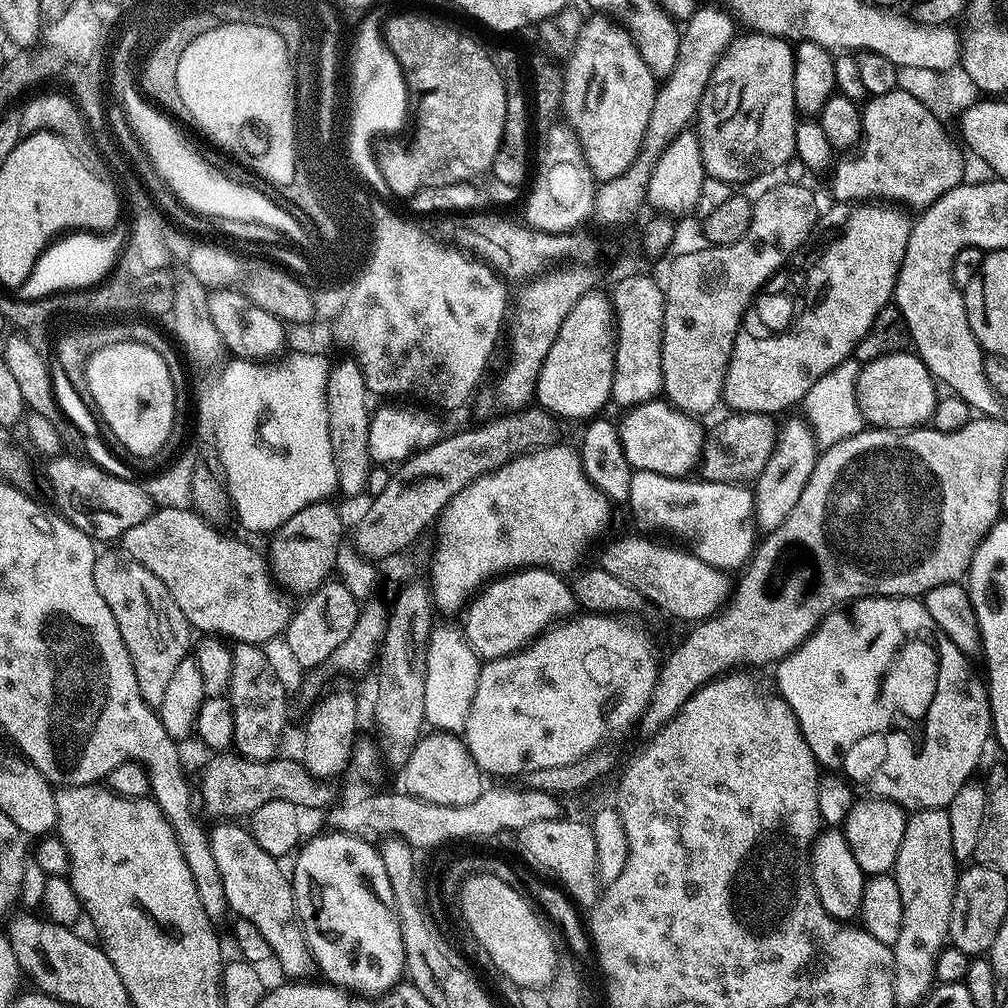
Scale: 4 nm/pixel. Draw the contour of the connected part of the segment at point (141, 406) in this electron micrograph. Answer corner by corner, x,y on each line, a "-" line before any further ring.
118,342
117,345
102,346
88,357
84,368
84,377
88,383
88,396
102,421
103,427
112,431
112,436
132,455
132,458
153,456
162,450
170,438
174,426
174,383
166,370
166,363
155,350
138,342

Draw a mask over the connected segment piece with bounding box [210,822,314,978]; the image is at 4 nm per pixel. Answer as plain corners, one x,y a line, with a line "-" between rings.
216,822
210,828
210,839
212,841
212,853
214,862
218,862
218,874
222,874
222,886
226,890
226,905
229,909
236,911
235,915
246,922
254,922
258,930
270,942
272,960
280,963
280,968
288,978
304,978
308,967
313,967
312,953
308,951
308,943
304,937
304,930
300,926
300,919
296,916
296,899
292,893
292,881
289,873
280,869
281,861
277,857
266,854
258,842
254,842
251,831
244,828
240,822

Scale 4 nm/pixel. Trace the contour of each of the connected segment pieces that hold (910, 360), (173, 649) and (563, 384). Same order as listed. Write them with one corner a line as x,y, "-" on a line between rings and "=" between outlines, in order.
905,350
863,365
856,393
860,413
871,427
907,430
927,425
931,421
938,401
936,388
937,381
932,379
920,357
=
116,546
109,548
112,548
109,552
101,551
94,562
94,586
98,586
98,594
106,598
106,606
110,606
114,622
118,622
142,698
146,698
151,708
159,709
178,662
190,654
194,632
161,580
154,578
154,574
128,552
=
593,290
578,298
566,314
562,322
562,330
558,330
558,338
550,346
544,359
542,370
538,374
536,383
535,403
551,413
553,416
564,420
581,420
587,422
604,408
604,403
609,403
612,395
612,379
614,378
614,358
616,357
616,317
612,314
612,301
599,290

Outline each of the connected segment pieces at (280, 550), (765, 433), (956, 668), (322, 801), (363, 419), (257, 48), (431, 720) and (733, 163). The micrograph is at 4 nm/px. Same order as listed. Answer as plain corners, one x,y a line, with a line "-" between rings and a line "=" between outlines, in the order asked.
319,500
317,504
298,510
290,522
276,529
274,536
277,540
272,544
270,563
277,581
285,589
307,594
315,592
333,575
338,550
342,547
343,540
340,539
344,536
344,520
332,502
=
736,412
728,414
724,421
713,432
709,431
704,437
704,449
700,451
698,472
705,480
713,480
715,484
744,484
755,481
760,471
766,466
770,454
776,448
778,424
771,415
762,412
=
863,596
861,600
851,601
847,610
833,610
816,625
816,631
792,653
775,665
776,688
779,699
785,700
796,715
800,724
800,732
808,744
817,765
821,769
841,768
843,775
857,789
865,788
867,795
882,800
892,800
905,810
921,808
947,808
948,804
962,790
962,786
973,779
976,767
984,756
984,747
990,744
992,731
992,715
988,705
988,689
985,681
972,673
968,665
969,657
942,634
942,630
930,618
923,599
910,596
=
216,754
211,758
213,760
204,768
198,796
208,803
209,810
216,818
248,818
254,810
258,810
258,806
275,800
294,802
294,806
301,810
324,807
327,809
337,803
337,785
331,779
309,774
299,759
273,758
255,761
245,760
239,754
=
355,358
340,360
328,369
326,382
326,410
330,430
332,465
336,471
336,487
348,496
364,496
367,493
367,479
374,467
370,454
370,424
372,417
368,408
370,393
366,378
=
218,24
206,34
194,38
190,46
182,52
182,62
178,62
178,94
182,94
182,102
186,102
186,110
190,110
190,118
195,127
200,127
218,147
224,152
229,152
240,164
245,164
256,176
261,176
271,186
278,186
282,180
289,180
290,158
297,155
296,148
296,104
297,91
293,83
293,58
288,55
286,42
272,29
266,26
250,24
=
437,623
428,638
426,650
426,710
425,721
433,729
463,733
466,718
470,714
470,702
474,702
474,690
478,690
478,674
482,661
468,644
463,631
452,624
=
747,35
734,40
725,52
698,113
704,171
733,186
756,180
796,156
793,45
777,36

